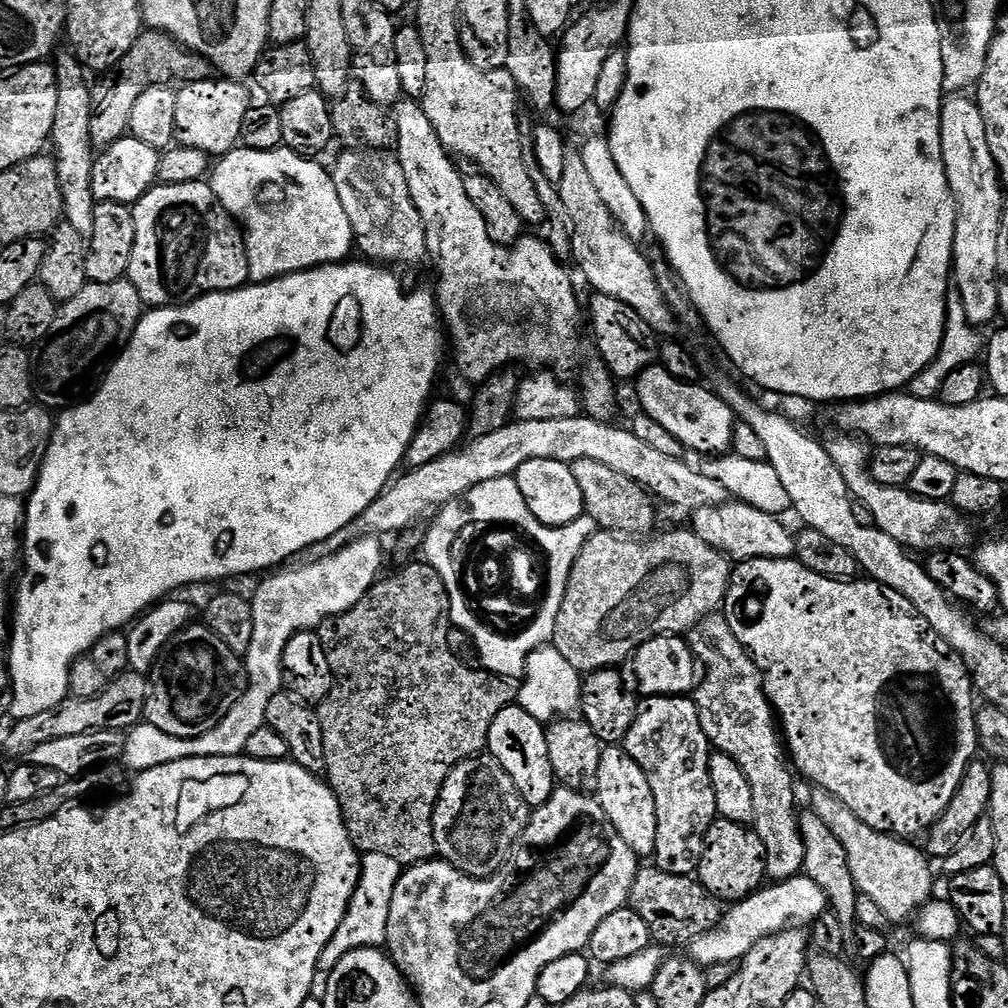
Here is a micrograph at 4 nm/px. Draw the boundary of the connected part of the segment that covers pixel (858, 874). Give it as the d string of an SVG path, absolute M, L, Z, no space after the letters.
M813 787L810 811L818 814L826 826L834 833L834 838L842 842L846 850L846 858L850 866L850 874L854 874L857 893L866 898L874 898L879 908L886 910L886 918L893 922L904 920L919 904L928 900L932 892L932 872L928 869L929 857L923 851L915 848L915 843L898 836L889 836L886 832L879 832L866 826L846 806L846 802L838 802L834 794L825 788Z

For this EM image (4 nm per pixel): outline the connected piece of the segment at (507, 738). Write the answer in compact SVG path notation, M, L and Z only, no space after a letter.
M513 706L500 711L490 726L487 751L512 775L513 782L520 787L525 800L543 802L552 795L554 777L546 750L546 728L541 721L526 714L524 708Z

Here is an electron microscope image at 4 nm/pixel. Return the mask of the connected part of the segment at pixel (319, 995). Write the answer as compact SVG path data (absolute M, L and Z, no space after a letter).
M368 853L361 857L359 884L352 894L347 914L344 915L338 930L323 948L314 979L311 982L310 997L323 1001L326 988L329 985L329 974L333 972L334 966L346 954L354 949L380 948L387 943L386 927L389 926L390 901L394 896L394 888L397 886L403 869L399 862L383 854Z

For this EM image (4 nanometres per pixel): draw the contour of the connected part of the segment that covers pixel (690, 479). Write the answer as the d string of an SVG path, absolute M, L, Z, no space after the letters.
M587 414L574 418L548 418L546 422L521 419L509 422L492 434L475 437L469 448L450 451L421 468L405 471L405 476L397 475L362 515L338 530L338 534L310 546L302 553L303 559L313 564L322 558L330 558L338 550L364 536L385 538L391 532L403 534L415 529L423 520L435 520L436 515L451 500L460 499L474 486L482 482L494 482L494 478L515 477L518 466L531 460L553 460L569 466L579 460L602 462L602 466L610 466L610 470L618 470L618 474L626 474L626 478L641 484L657 501L665 500L676 508L685 508L688 514L729 503L730 497L722 482L714 482L714 478L710 478L699 467L691 468L687 459L654 450L654 446L638 438L635 431L628 429L627 432L614 425L612 422L594 420Z

